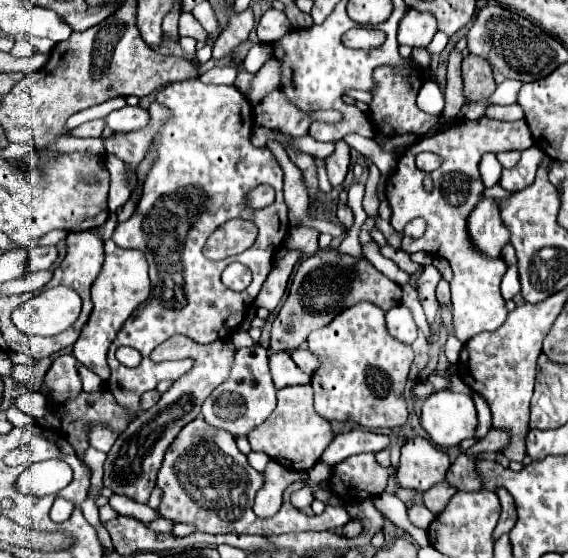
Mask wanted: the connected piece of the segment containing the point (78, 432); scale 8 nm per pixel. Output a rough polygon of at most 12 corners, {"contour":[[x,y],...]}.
{"contour":[[103,390],[81,392],[65,402],[61,430],[83,460],[87,422],[123,432],[149,410],[159,392],[145,392],[139,410],[127,412]]}

